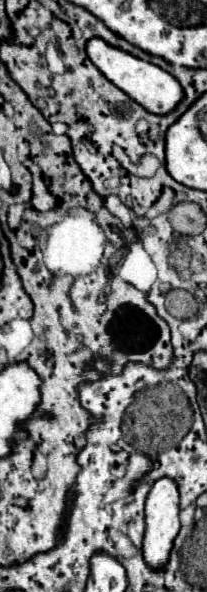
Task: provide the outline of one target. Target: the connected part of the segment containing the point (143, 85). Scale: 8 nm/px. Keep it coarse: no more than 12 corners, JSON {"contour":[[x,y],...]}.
{"contour":[[101,38],[91,62],[147,112],[165,116],[183,100],[175,76]]}

